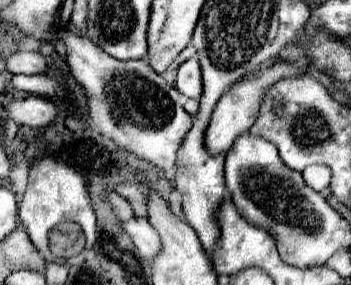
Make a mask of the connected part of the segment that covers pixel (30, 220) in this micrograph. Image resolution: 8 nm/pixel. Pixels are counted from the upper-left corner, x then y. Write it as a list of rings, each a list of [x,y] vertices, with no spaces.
[[[41,156],[33,162],[31,174],[29,174],[29,184],[27,184],[27,190],[19,204],[19,218],[25,224],[25,230],[29,232],[29,238],[33,240],[37,250],[45,256],[45,260],[57,262],[57,258],[49,252],[47,234],[51,228],[55,228],[61,222],[77,222],[83,228],[83,232],[87,236],[85,248],[91,248],[97,238],[97,218],[95,218],[95,210],[93,210],[93,204],[89,198],[85,178],[75,168],[71,168],[69,164],[65,164],[63,160],[59,160],[55,156]]]

